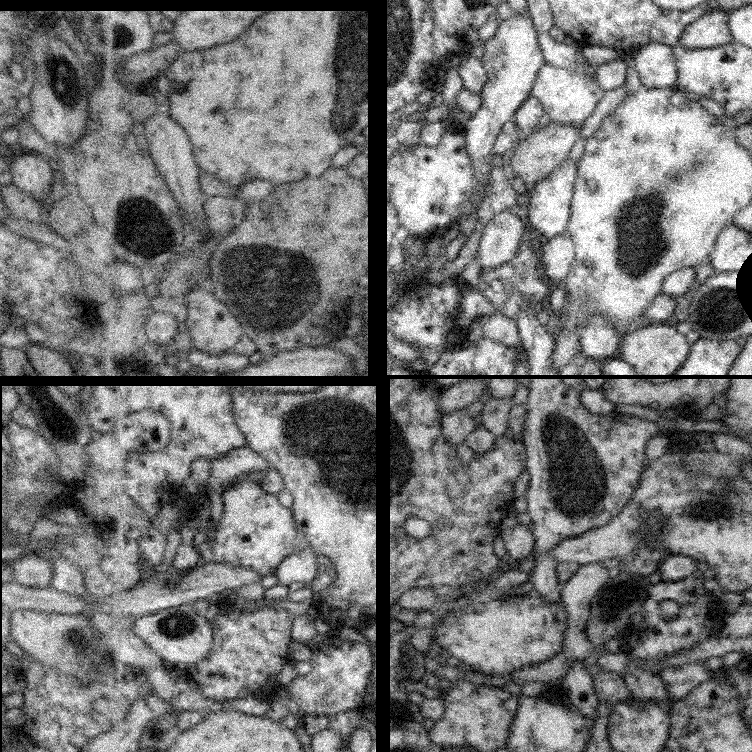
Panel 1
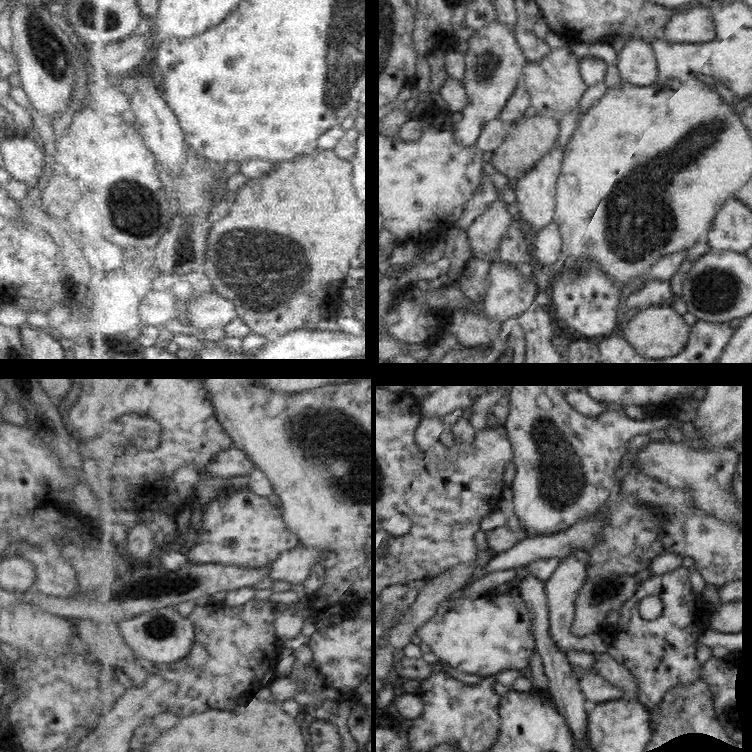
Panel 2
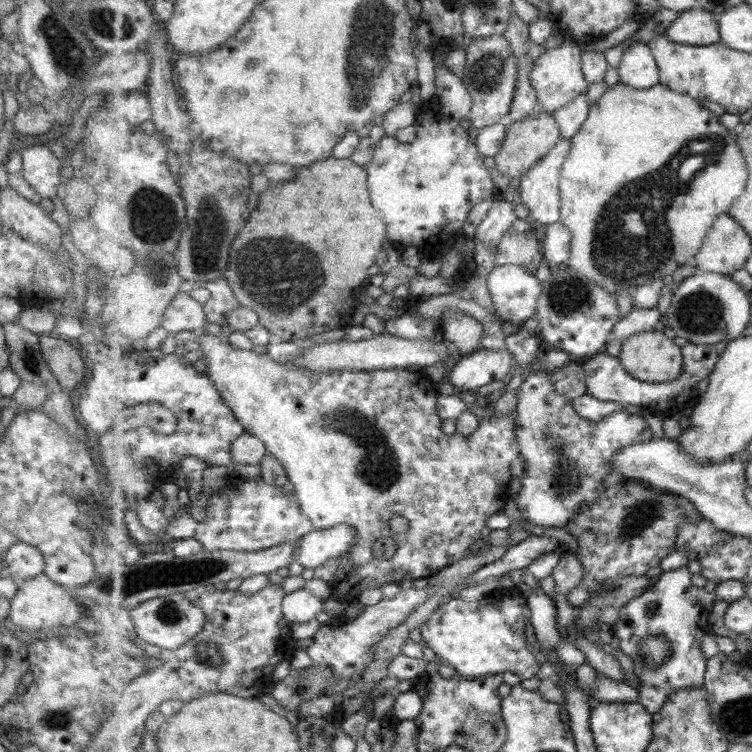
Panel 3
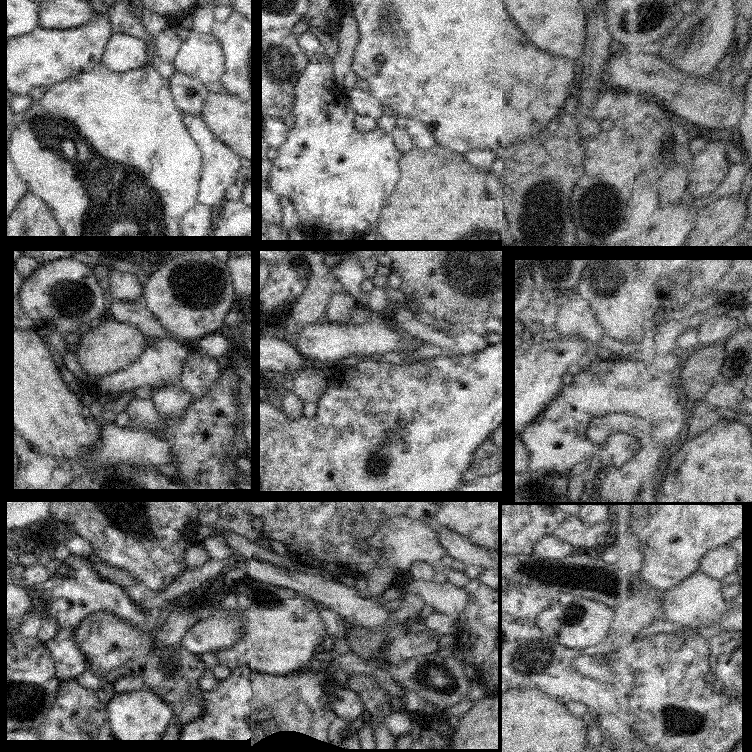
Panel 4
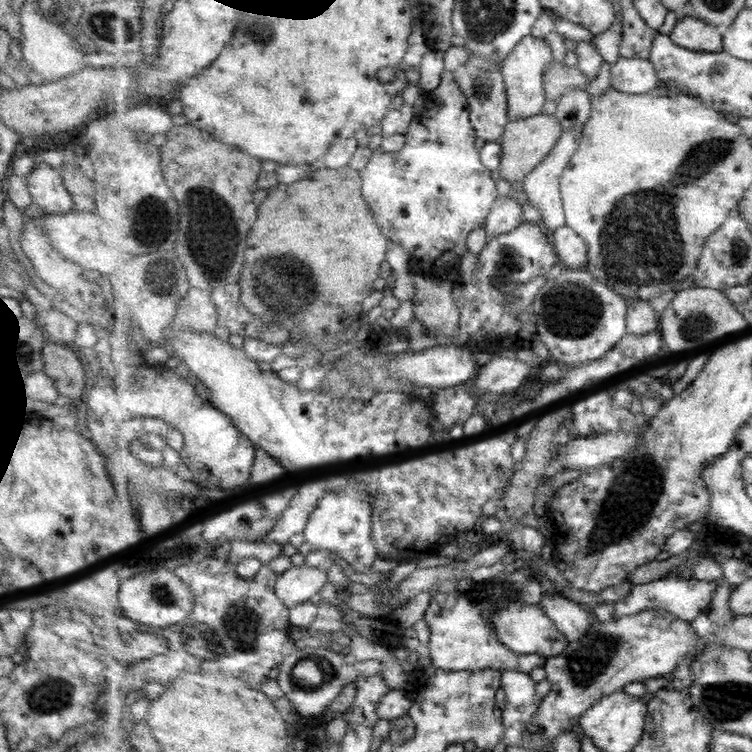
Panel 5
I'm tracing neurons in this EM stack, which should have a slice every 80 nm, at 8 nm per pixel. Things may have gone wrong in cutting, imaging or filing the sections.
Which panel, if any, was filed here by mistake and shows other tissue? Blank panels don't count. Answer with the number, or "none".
none

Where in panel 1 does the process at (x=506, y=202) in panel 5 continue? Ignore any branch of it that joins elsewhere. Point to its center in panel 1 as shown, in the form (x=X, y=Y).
(x=500, y=242)

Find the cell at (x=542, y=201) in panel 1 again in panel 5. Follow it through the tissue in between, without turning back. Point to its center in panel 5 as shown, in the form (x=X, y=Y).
(x=544, y=186)

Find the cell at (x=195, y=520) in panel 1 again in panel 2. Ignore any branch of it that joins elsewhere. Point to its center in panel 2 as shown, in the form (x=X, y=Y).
(x=233, y=462)

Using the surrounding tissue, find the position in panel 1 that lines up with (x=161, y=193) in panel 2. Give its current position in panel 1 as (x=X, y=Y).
(x=170, y=211)

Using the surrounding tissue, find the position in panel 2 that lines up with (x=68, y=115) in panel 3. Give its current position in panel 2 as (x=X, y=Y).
(x=50, y=107)

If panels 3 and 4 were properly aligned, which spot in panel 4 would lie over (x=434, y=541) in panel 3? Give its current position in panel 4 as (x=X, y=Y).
(x=313, y=538)

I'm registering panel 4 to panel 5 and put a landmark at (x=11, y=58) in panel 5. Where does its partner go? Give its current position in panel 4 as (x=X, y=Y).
(x=742, y=48)

